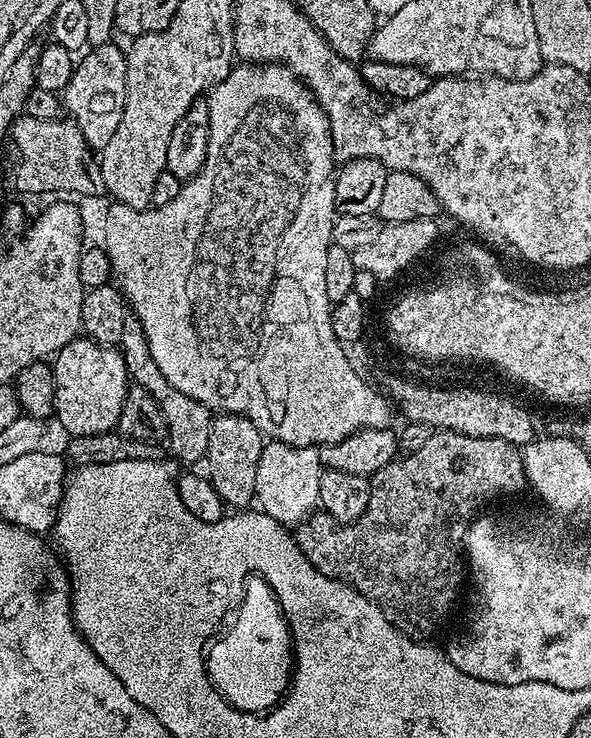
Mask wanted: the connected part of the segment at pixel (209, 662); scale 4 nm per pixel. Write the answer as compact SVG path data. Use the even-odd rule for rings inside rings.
M257 574L249 576L230 630L207 649L205 668L216 689L240 712L271 711L287 693L294 671L291 632L272 588Z

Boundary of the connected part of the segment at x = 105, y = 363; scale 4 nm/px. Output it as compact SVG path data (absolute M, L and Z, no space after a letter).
M77 338L60 348L51 366L54 374L55 423L60 423L69 437L113 431L130 387L124 353L106 344Z

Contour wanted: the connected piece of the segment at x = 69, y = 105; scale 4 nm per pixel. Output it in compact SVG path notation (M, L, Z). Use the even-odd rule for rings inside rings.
M116 42L97 44L89 47L79 57L73 67L70 82L62 93L63 107L82 130L88 147L102 150L110 138L114 138L114 130L118 130L118 122L122 122L122 110L126 106L126 62L125 49L119 48Z

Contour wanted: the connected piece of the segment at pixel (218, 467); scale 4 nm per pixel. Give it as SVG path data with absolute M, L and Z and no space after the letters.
M220 414L213 419L206 457L206 464L209 464L206 475L229 509L244 510L249 507L248 503L251 505L255 501L258 458L262 458L265 443L265 433L245 416Z

